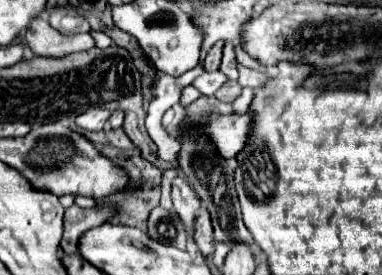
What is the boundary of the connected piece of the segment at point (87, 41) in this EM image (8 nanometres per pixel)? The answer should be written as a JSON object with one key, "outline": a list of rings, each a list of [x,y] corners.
{"outline":[[[45,16],[37,18],[27,34],[25,34],[27,46],[35,52],[35,56],[53,56],[53,58],[63,58],[67,54],[79,52],[79,50],[89,50],[95,46],[91,34],[75,34],[75,36],[63,36],[51,24],[47,22]]]}

